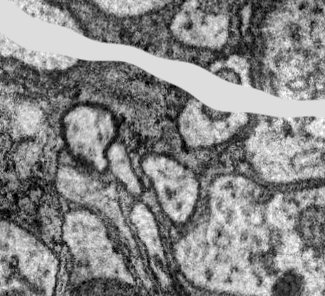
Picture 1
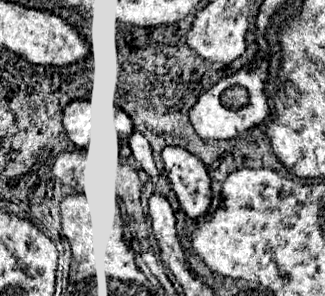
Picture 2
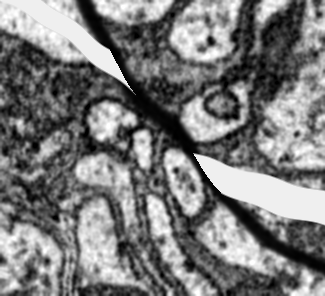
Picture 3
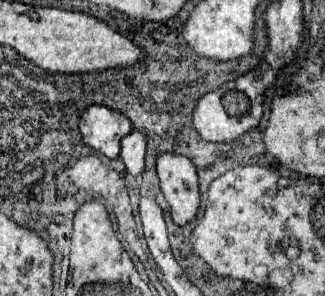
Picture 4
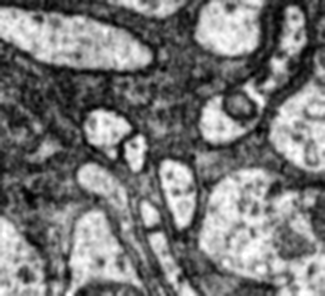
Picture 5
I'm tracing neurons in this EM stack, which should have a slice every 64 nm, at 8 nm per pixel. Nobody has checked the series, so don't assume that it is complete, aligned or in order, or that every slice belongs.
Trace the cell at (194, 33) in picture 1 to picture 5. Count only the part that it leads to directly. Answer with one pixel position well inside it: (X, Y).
(230, 26)

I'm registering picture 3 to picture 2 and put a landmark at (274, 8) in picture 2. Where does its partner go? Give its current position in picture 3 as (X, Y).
(261, 5)

